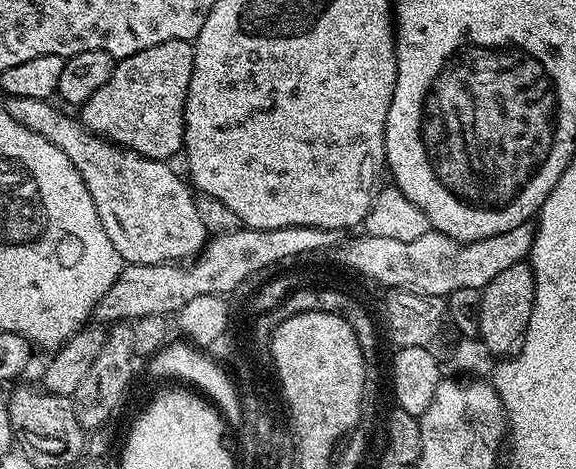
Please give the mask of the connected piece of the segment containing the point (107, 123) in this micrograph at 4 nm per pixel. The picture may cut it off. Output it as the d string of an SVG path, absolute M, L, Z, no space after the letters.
M165 41L161 45L153 45L153 49L141 49L141 53L133 53L129 57L118 60L113 69L113 77L109 77L109 81L105 81L105 85L101 85L101 89L97 89L97 93L93 93L93 97L89 97L89 101L81 104L81 122L89 131L94 132L107 139L111 143L115 143L119 147L125 147L128 151L140 154L141 157L147 159L157 159L171 161L175 154L183 151L183 134L185 133L185 101L189 93L189 81L193 73L193 57L195 56L194 46L188 41Z

